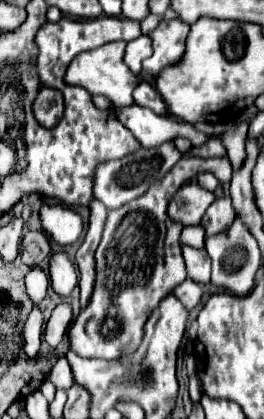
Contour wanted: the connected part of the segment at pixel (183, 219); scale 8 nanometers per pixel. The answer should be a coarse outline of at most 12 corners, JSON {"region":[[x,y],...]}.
{"region":[[195,181],[175,193],[169,215],[181,225],[201,221],[215,195]]}

